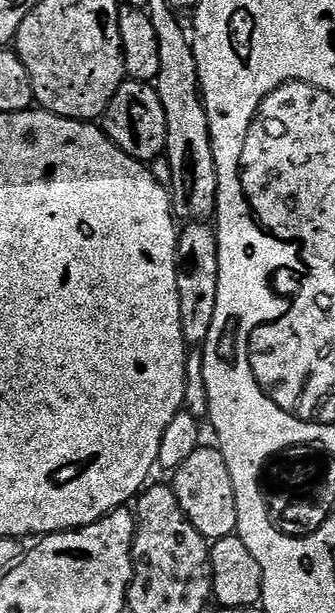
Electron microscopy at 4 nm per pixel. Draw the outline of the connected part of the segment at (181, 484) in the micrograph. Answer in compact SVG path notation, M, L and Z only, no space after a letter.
M200 446L174 472L170 486L178 498L178 506L182 506L194 530L198 530L205 540L215 542L235 533L238 506L234 502L234 482L230 482L230 470L226 470L226 458L222 458L219 447L211 447Z

